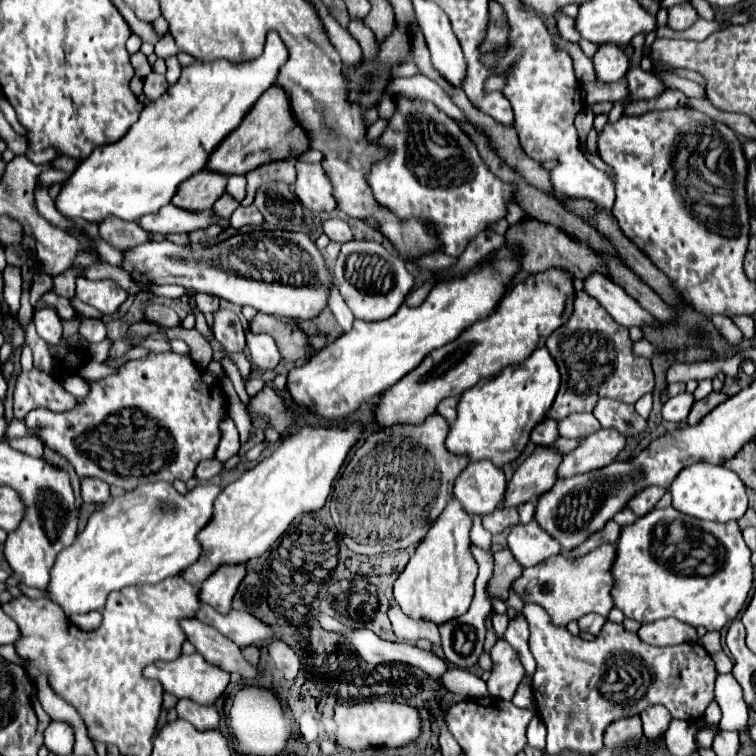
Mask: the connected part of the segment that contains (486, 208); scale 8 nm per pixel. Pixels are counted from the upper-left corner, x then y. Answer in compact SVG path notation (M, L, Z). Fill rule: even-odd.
M396 98L396 102L398 112L390 118L388 128L380 136L380 144L394 148L394 152L380 160L378 164L374 164L368 178L374 198L378 200L378 204L388 206L400 218L424 216L432 220L444 244L444 254L460 256L470 238L486 230L488 222L496 222L506 216L506 200L514 198L514 186L498 180L492 172L488 172L472 140L460 130L460 126L450 116L446 116L434 104L404 98Z

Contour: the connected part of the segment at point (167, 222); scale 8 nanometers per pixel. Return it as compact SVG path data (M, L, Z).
M174 204L162 206L154 214L146 214L138 220L140 228L146 230L148 234L178 234L178 232L194 232L200 228L208 228L210 224L218 224L228 228L228 220L214 220L212 210L206 212L184 212L182 208L176 208Z

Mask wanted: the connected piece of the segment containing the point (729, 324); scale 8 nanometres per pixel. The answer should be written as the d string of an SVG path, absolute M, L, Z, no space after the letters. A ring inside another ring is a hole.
M714 316L712 324L714 324L716 330L726 338L726 342L728 342L730 346L738 346L738 344L742 342L744 334L740 332L740 328L738 328L730 318L726 318L726 316Z

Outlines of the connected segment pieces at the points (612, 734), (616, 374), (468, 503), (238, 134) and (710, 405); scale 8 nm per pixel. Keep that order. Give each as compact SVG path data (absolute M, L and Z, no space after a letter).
M628 716L628 718L620 718L612 724L608 724L606 732L604 732L604 746L618 746L624 744L630 738L640 738L642 736L642 724L640 724L640 716Z
M576 292L574 310L568 322L554 330L546 340L546 348L562 374L558 396L546 416L562 420L572 412L592 412L594 404L602 396L634 404L640 396L652 392L654 372L651 361L643 357L636 358L632 353L632 345L628 328L620 326L586 292Z
M488 460L468 464L454 484L454 496L470 516L486 516L502 506L506 478Z
M274 86L260 96L260 100L250 108L250 112L242 118L242 122L214 148L204 168L224 176L248 174L260 164L266 164L272 160L286 158L294 162L294 158L306 150L308 150L308 138L294 122L282 88Z
M712 392L712 394L708 394L706 398L702 398L702 400L698 400L694 406L692 406L692 410L690 410L690 414L688 414L688 424L698 424L710 410L714 410L718 404L722 404L722 402L726 402L728 400L728 396L724 394L724 392Z

